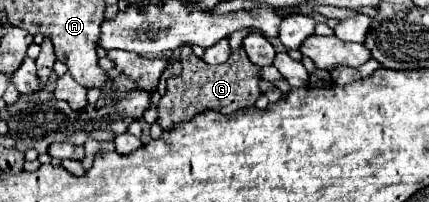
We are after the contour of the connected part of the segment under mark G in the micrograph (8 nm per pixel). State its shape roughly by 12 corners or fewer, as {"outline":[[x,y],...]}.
{"outline":[[188,44],[168,80],[158,124],[172,130],[260,98],[260,70],[244,50],[210,66]]}

